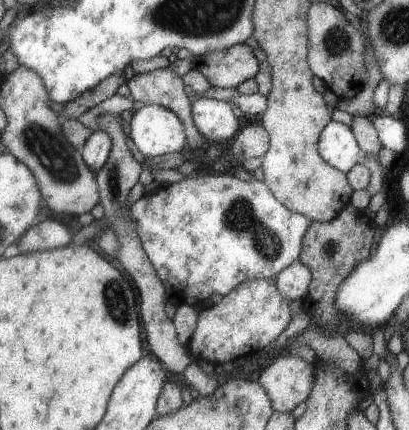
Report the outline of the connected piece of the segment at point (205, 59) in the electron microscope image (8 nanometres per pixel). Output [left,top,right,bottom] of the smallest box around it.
[190,44,259,87]

